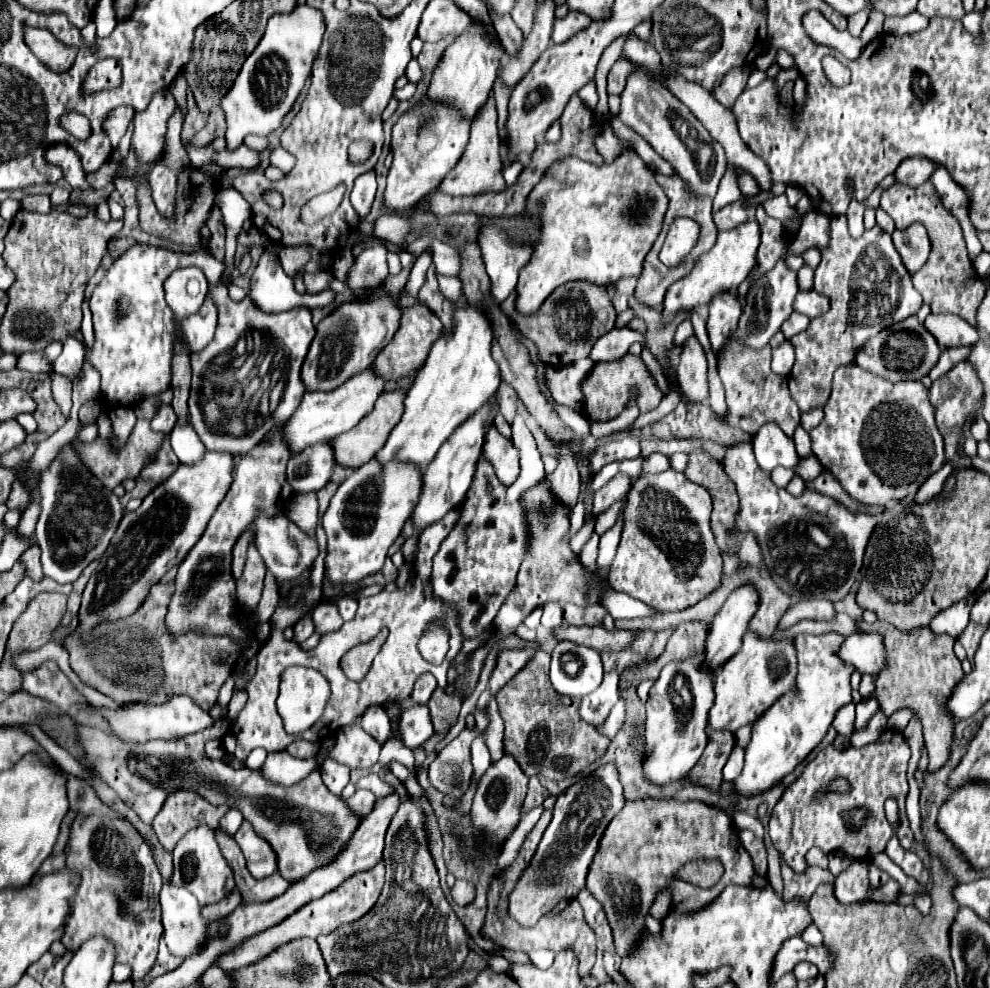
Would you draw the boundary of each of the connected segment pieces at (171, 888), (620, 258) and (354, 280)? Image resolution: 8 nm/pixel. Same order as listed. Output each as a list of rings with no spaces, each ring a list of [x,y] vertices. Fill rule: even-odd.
[[[164,880],[160,892],[162,904],[162,924],[164,924],[164,938],[172,954],[176,956],[190,956],[198,952],[204,944],[204,936],[208,934],[210,922],[200,916],[198,900],[186,892]]]
[[[626,150],[614,162],[604,166],[594,166],[576,156],[566,156],[558,160],[538,182],[538,186],[528,194],[526,212],[540,216],[540,238],[532,244],[530,262],[520,268],[516,284],[516,312],[532,316],[542,302],[562,284],[570,280],[588,280],[592,284],[614,284],[620,278],[638,276],[642,262],[650,252],[654,240],[658,238],[668,210],[668,198],[662,198],[662,190],[650,170],[644,168],[644,162],[636,152]]]
[[[372,244],[362,254],[356,256],[356,262],[348,274],[348,286],[360,288],[366,284],[380,284],[388,274],[388,262],[386,262],[386,246],[384,244]]]

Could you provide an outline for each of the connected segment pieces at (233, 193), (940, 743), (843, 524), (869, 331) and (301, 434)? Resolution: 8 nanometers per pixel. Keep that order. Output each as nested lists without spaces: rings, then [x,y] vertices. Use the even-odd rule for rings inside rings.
[[[234,186],[218,188],[216,202],[218,202],[218,208],[220,208],[224,222],[226,222],[226,258],[224,258],[224,264],[228,268],[226,274],[228,274],[228,282],[230,282],[232,280],[232,262],[234,262],[234,252],[236,252],[236,236],[242,230],[242,224],[252,214],[250,214],[250,204]]]
[[[888,628],[884,634],[886,666],[876,680],[878,704],[886,716],[900,708],[912,708],[914,714],[922,718],[924,740],[930,758],[928,772],[940,768],[950,752],[954,720],[946,714],[946,700],[954,684],[964,676],[960,660],[954,654],[954,642],[956,640],[952,636],[934,636],[930,628],[918,628],[910,632]]]
[[[738,442],[726,448],[726,454],[722,458],[722,468],[728,474],[728,478],[736,484],[738,496],[740,496],[740,510],[736,514],[736,526],[740,532],[752,532],[762,548],[762,556],[764,556],[764,566],[770,572],[770,578],[774,580],[774,584],[778,584],[778,588],[782,592],[786,592],[788,596],[794,596],[796,600],[812,600],[812,598],[824,598],[828,602],[840,602],[846,598],[846,594],[850,592],[852,584],[856,582],[860,568],[862,568],[862,560],[864,560],[864,552],[870,540],[870,534],[876,528],[876,518],[872,514],[852,514],[848,512],[836,498],[830,498],[818,490],[806,490],[806,496],[792,496],[786,490],[780,490],[772,484],[770,474],[762,468],[758,468],[754,450],[752,450],[752,442]],[[810,526],[822,528],[828,534],[828,548],[820,548],[808,534]],[[786,564],[790,566],[800,566],[798,568],[798,576],[790,582],[786,580]]]
[[[846,216],[832,218],[830,244],[826,250],[822,250],[814,290],[830,298],[830,310],[818,318],[812,318],[804,332],[790,338],[796,346],[796,362],[788,376],[788,388],[802,412],[828,402],[832,392],[832,376],[838,366],[854,362],[856,352],[872,336],[890,324],[916,314],[922,306],[922,296],[916,292],[910,272],[894,248],[890,234],[876,224],[860,238],[852,238],[846,228]],[[864,248],[878,248],[878,256]]]
[[[368,368],[366,372],[352,376],[346,384],[338,386],[332,392],[306,392],[302,396],[302,402],[298,404],[296,412],[288,420],[274,424],[272,430],[266,434],[264,442],[270,440],[272,436],[280,434],[292,454],[302,452],[302,448],[308,448],[310,444],[328,442],[330,438],[352,430],[374,408],[374,402],[380,396],[380,392],[384,390],[384,384],[386,384],[386,380],[382,380],[380,376],[374,374],[372,368]]]

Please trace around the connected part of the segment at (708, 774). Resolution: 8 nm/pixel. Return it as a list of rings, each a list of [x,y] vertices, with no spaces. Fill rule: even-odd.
[[[714,732],[714,736],[710,736],[710,742],[702,754],[702,760],[692,768],[688,778],[702,786],[718,790],[722,782],[722,768],[734,744],[736,740],[732,732]]]

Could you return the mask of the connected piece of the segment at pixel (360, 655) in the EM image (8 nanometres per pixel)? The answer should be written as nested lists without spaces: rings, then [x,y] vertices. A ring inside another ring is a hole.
[[[385,628],[370,642],[352,648],[341,658],[341,668],[349,679],[353,681],[364,679],[387,635],[388,630]]]

